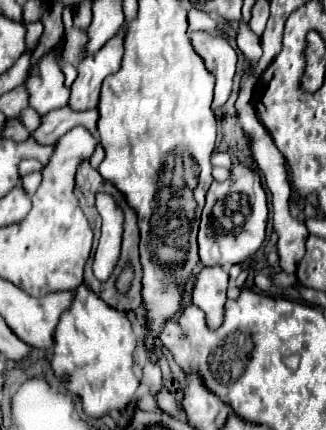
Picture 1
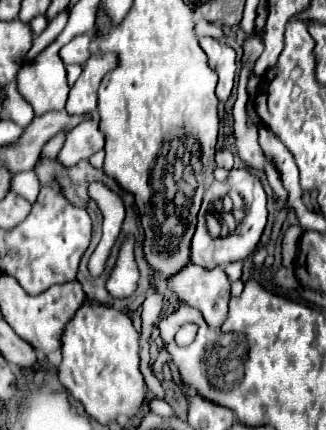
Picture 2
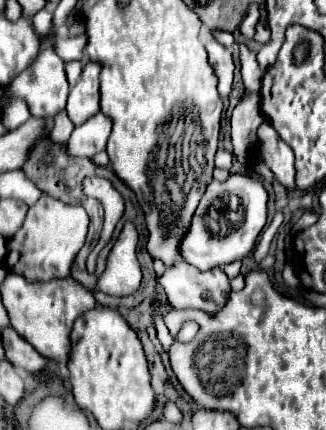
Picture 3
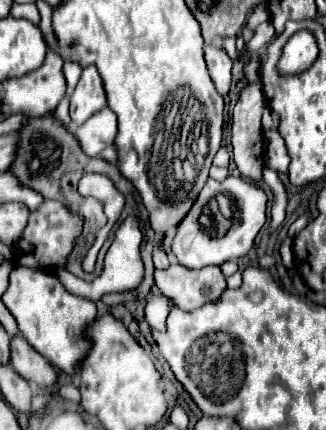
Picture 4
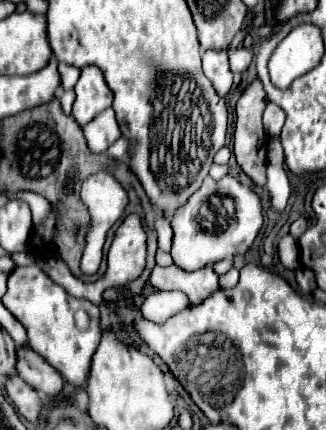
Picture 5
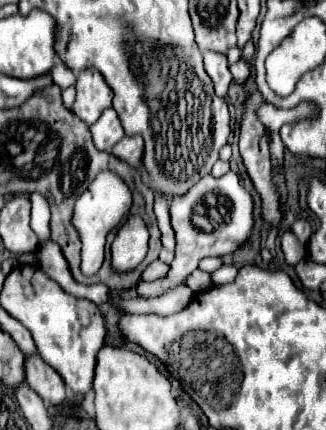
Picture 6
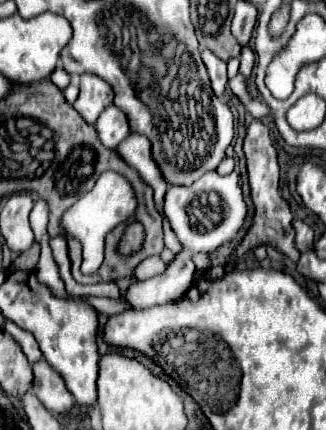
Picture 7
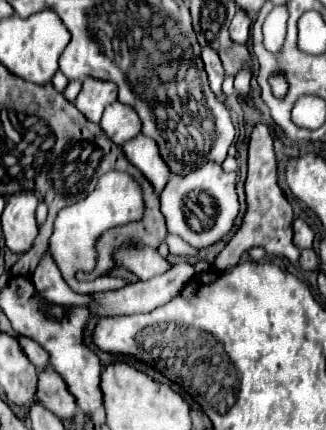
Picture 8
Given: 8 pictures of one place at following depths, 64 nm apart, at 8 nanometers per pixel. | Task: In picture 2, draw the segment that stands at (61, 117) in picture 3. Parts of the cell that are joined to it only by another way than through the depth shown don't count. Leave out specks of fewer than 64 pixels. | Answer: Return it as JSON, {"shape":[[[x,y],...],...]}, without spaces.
{"shape":[[[58,132],[46,146],[44,146],[44,150],[42,150],[42,156],[56,156],[58,152],[60,152],[60,148],[64,146],[64,136],[66,136],[68,132]]]}

